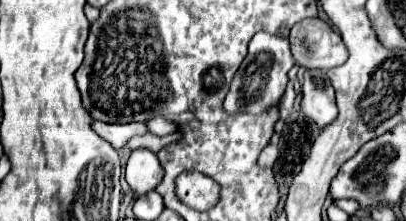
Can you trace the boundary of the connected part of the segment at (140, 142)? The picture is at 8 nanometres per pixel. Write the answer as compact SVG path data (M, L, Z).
M149 133L149 135L135 136L131 138L128 143L131 149L147 148L151 149L153 153L157 153L159 147L165 147L167 143L173 143L175 139L179 139L177 133L171 133L171 135L167 135L167 137L155 137L155 135Z

